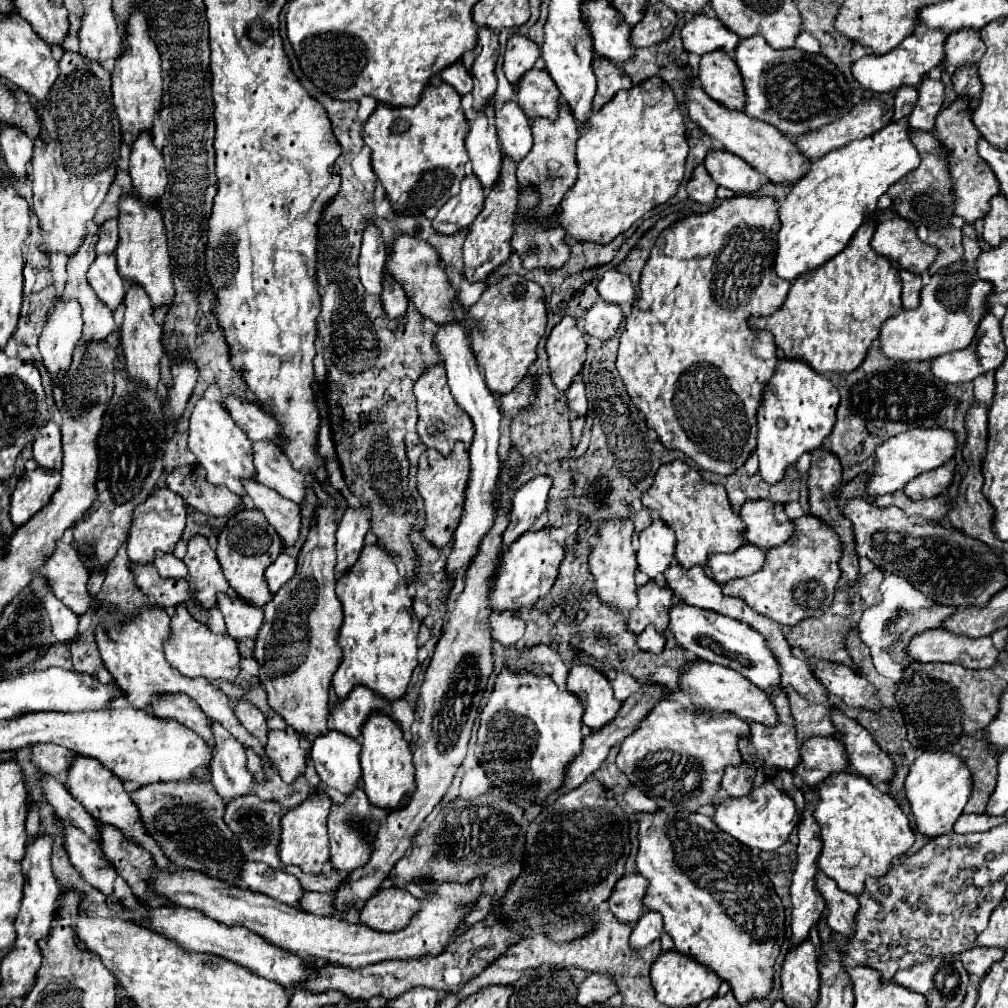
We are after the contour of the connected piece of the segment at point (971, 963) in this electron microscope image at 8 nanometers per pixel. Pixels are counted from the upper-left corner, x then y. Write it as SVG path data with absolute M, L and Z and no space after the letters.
M980 945L960 953L960 961L964 963L966 971L972 975L978 975L978 977L984 977L988 973L988 967L992 967L992 963L1000 961L1002 957L1004 957L1004 949L980 947Z

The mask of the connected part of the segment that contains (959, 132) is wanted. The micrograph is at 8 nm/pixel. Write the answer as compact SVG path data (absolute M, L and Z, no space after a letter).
M964 95L958 97L948 109L940 113L936 123L936 137L940 139L944 149L950 151L950 177L954 179L954 195L956 195L954 213L964 217L966 221L984 219L990 207L988 201L1000 191L1000 187L998 179L992 175L992 169L988 167L988 163L984 163L984 159L980 159L976 151L976 143L982 135L972 123L972 111L968 109L968 99L964 99Z

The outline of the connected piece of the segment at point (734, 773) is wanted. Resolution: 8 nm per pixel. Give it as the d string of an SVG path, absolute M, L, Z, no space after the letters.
M742 763L738 767L728 767L724 771L722 789L730 797L744 797L744 795L748 795L752 791L754 777L756 777L756 769L752 765L748 765L748 763Z

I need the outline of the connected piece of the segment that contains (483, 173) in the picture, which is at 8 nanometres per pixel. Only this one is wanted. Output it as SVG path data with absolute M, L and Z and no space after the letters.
M486 105L476 113L476 121L466 137L466 149L472 161L472 171L480 179L484 189L496 187L502 167L502 151L496 137L494 107Z

